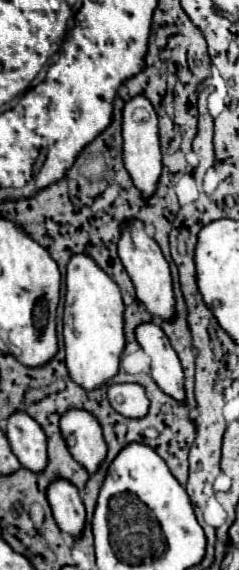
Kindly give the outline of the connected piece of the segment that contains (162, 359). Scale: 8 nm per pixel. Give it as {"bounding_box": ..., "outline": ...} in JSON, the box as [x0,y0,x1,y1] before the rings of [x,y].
{"bounding_box":[135,324,185,402],"outline":[[[141,324],[137,326],[135,336],[143,352],[151,358],[151,378],[157,382],[157,386],[167,396],[173,396],[173,400],[185,402],[183,368],[177,358],[177,352],[171,348],[159,324]]]}

